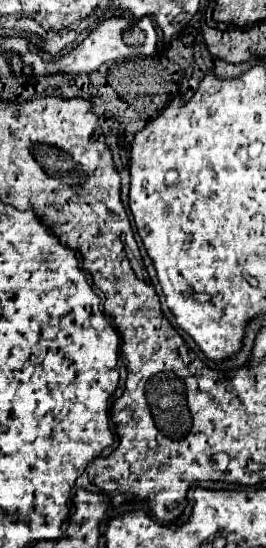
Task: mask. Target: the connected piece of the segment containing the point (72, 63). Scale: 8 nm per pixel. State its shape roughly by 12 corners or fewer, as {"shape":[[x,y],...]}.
{"shape":[[151,18],[99,24],[47,74],[91,74],[157,52]]}

